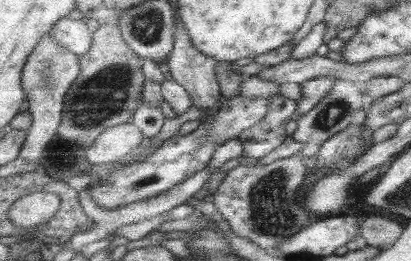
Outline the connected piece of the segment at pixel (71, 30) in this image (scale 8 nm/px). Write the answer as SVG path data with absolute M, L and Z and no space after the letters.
M68 16L59 19L51 28L56 43L64 46L77 56L88 53L92 45L92 34L84 19L70 19Z

